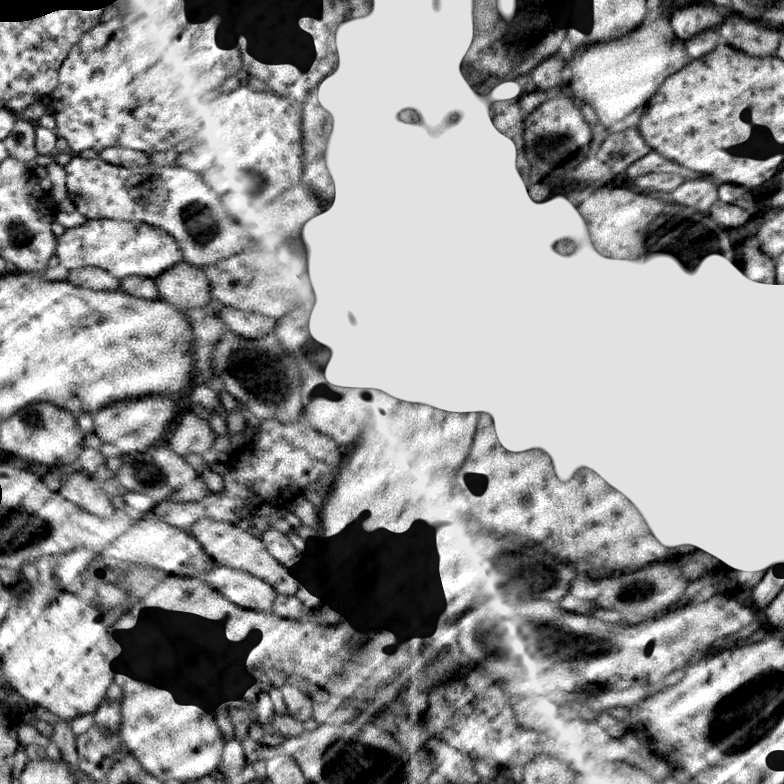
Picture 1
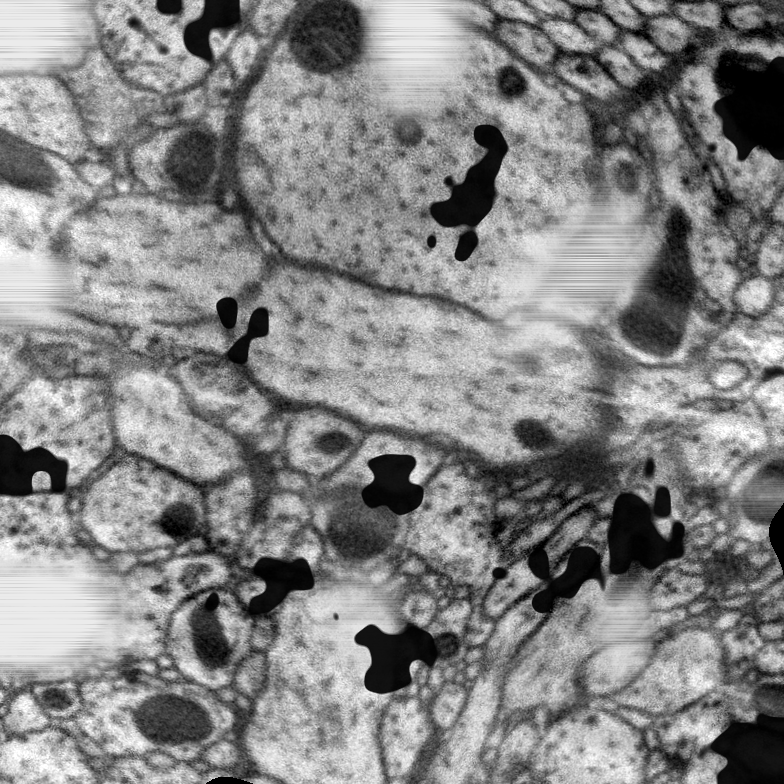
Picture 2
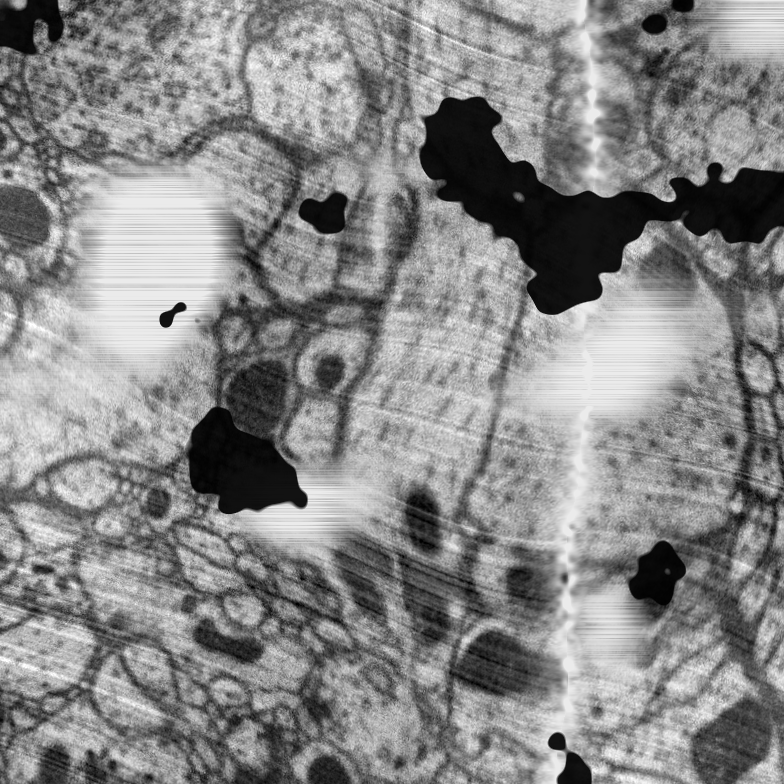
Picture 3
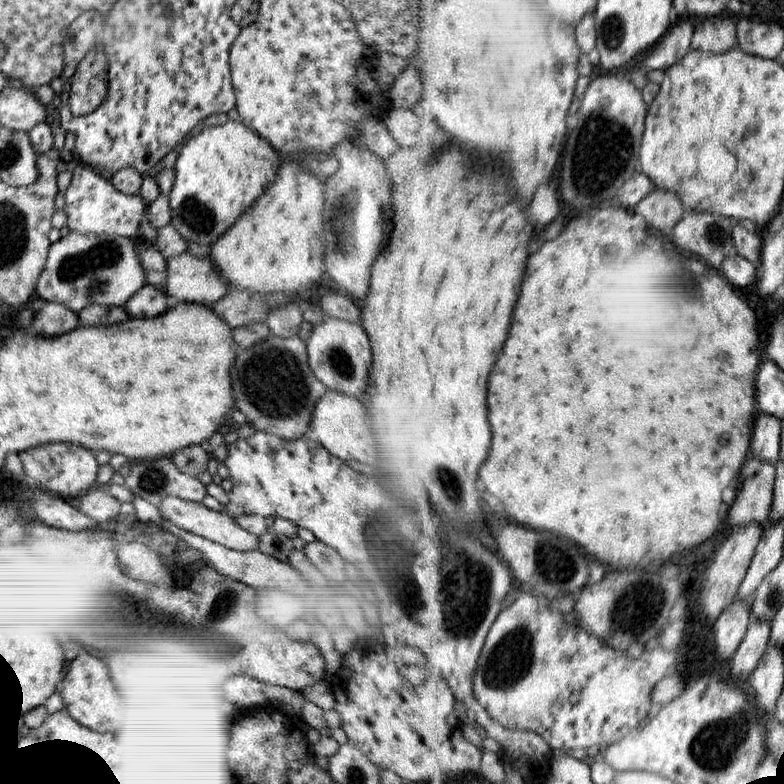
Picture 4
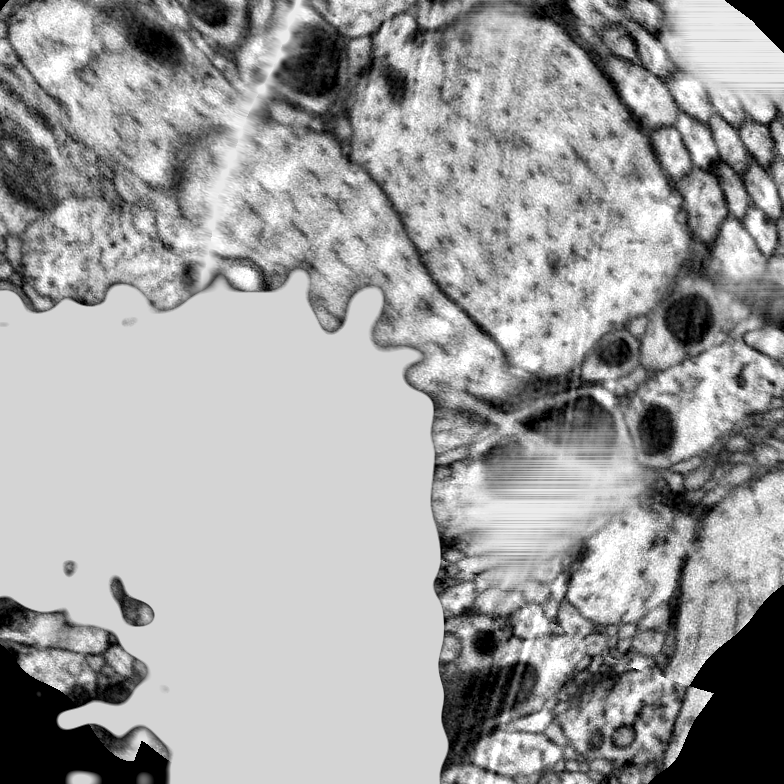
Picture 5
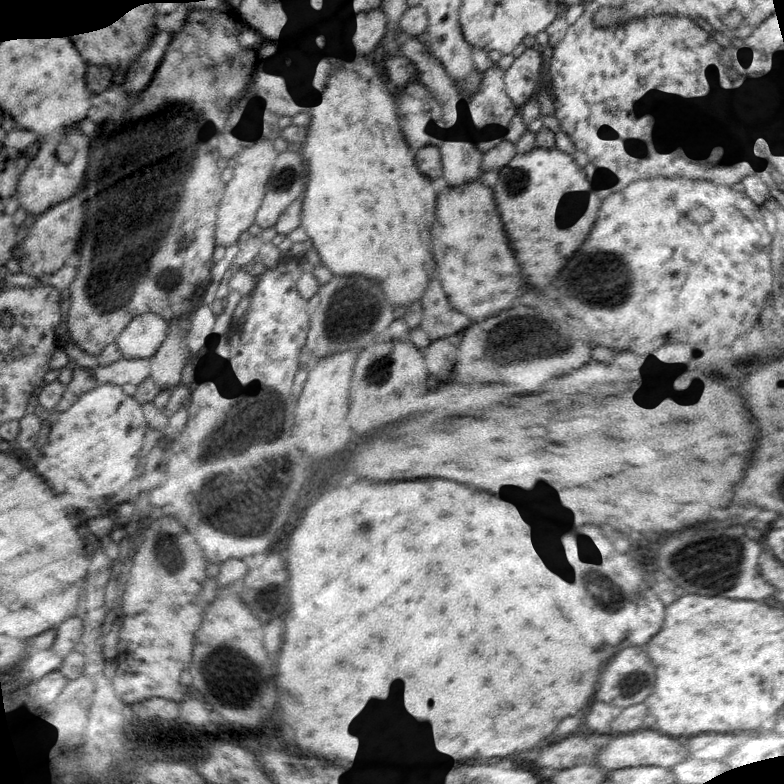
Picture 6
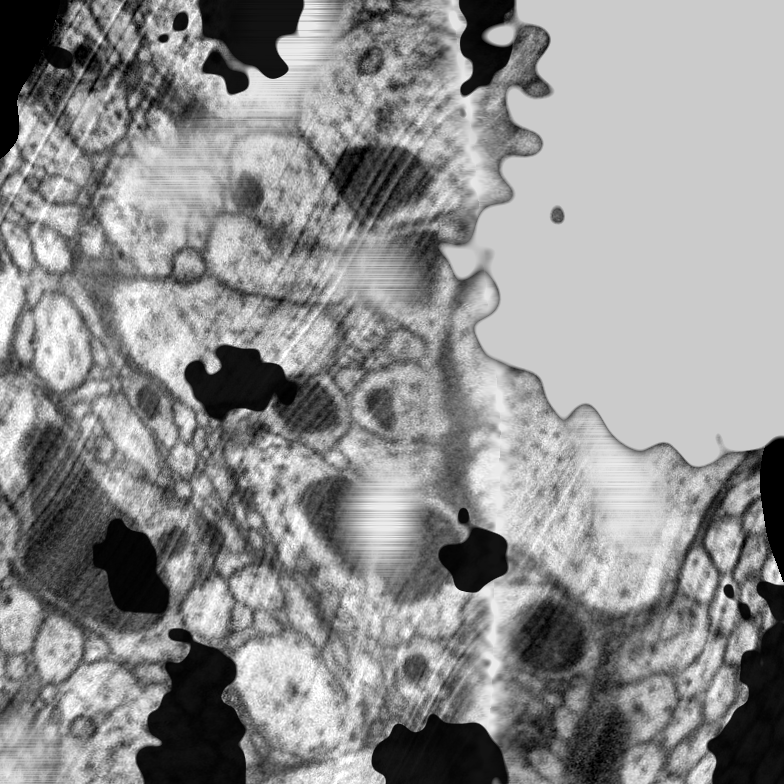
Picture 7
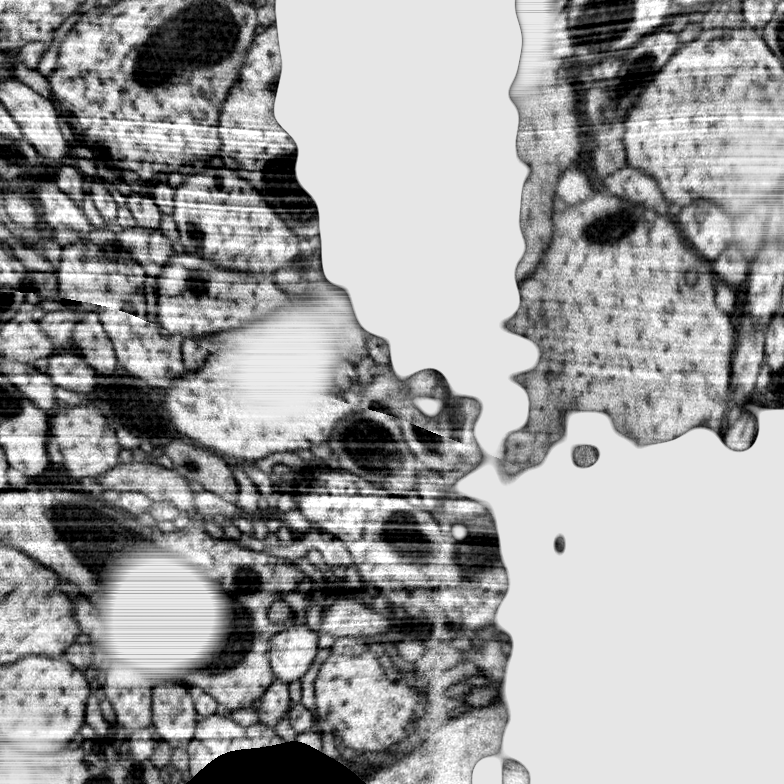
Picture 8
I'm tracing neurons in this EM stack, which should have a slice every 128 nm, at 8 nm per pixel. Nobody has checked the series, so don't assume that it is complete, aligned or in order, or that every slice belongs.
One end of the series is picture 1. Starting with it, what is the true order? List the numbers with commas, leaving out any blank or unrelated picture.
1, 2, 3, 4, 5, 6, 7, 8

